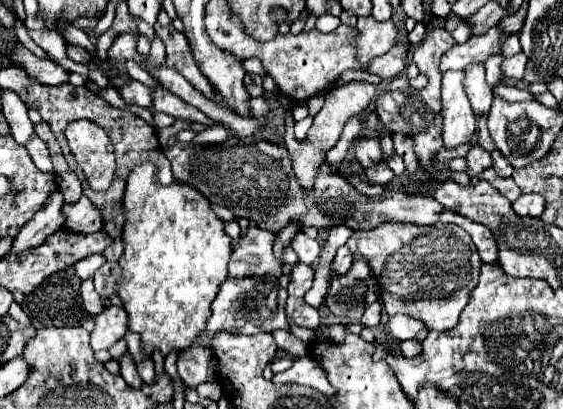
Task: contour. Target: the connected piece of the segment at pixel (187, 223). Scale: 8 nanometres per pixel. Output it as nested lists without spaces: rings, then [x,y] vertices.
[[[151,161],[139,163],[131,171],[123,207],[127,211],[127,221],[123,227],[125,251],[119,259],[123,281],[119,283],[117,295],[129,315],[129,329],[141,335],[141,345],[147,355],[151,355],[153,349],[159,349],[163,355],[171,349],[189,349],[197,337],[197,331],[201,331],[201,327],[205,327],[205,319],[209,319],[211,303],[219,291],[219,285],[227,279],[231,237],[225,233],[223,221],[213,213],[209,199],[201,191],[177,179],[171,185],[161,185],[157,181],[157,167]]]

